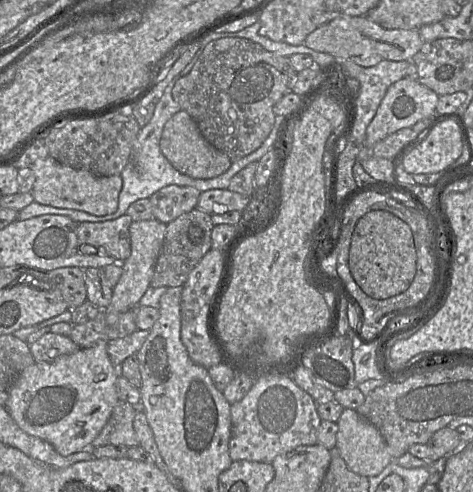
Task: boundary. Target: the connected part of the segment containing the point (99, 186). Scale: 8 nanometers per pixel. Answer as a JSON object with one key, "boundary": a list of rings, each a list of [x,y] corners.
{"boundary":[[[51,156],[36,160],[31,169],[35,174],[31,193],[34,201],[40,204],[80,210],[95,216],[113,214],[118,208],[119,194],[123,184],[121,175],[95,175],[87,170],[63,165]]]}

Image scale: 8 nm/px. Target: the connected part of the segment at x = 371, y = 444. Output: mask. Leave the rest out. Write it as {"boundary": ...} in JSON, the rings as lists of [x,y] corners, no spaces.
{"boundary":[[[345,408],[337,424],[336,447],[353,472],[376,476],[391,463],[393,457],[384,437],[356,410]]]}

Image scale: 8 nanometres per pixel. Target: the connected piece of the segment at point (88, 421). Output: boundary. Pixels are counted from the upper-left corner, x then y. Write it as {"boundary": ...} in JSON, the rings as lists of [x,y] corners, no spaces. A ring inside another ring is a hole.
{"boundary":[[[102,340],[74,354],[35,362],[24,369],[9,387],[5,405],[18,427],[51,444],[61,456],[91,445],[119,401],[116,391],[119,368],[107,354],[107,343]]]}

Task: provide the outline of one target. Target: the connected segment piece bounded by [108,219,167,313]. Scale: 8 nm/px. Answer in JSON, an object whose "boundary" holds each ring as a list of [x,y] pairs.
{"boundary":[[[156,219],[133,221],[129,228],[131,254],[122,263],[122,275],[119,282],[113,288],[111,303],[108,307],[116,313],[126,313],[139,305],[139,301],[150,287],[154,274],[156,260],[160,254],[165,237],[166,225]]]}

